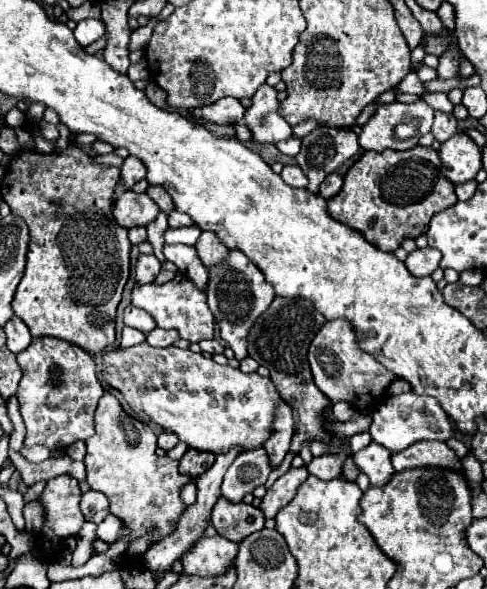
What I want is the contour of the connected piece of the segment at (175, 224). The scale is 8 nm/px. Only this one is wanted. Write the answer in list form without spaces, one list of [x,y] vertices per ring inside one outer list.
[[[173,210],[171,214],[169,214],[169,228],[179,228],[179,226],[193,226],[195,222],[191,220],[191,216],[187,216],[187,214],[183,214],[183,212],[177,212],[177,210]]]

